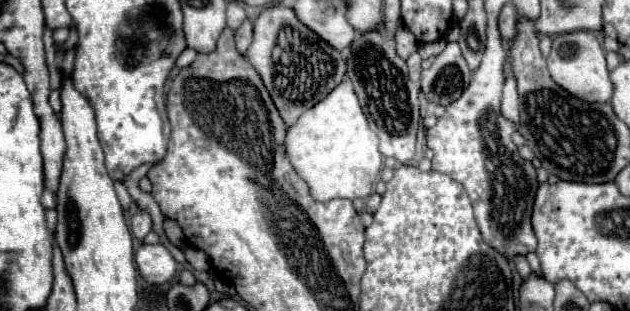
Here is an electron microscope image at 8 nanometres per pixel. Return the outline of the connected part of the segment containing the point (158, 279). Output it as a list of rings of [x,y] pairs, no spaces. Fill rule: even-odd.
[[[162,244],[140,246],[136,252],[136,264],[142,278],[152,284],[170,282],[178,270],[178,262]]]

